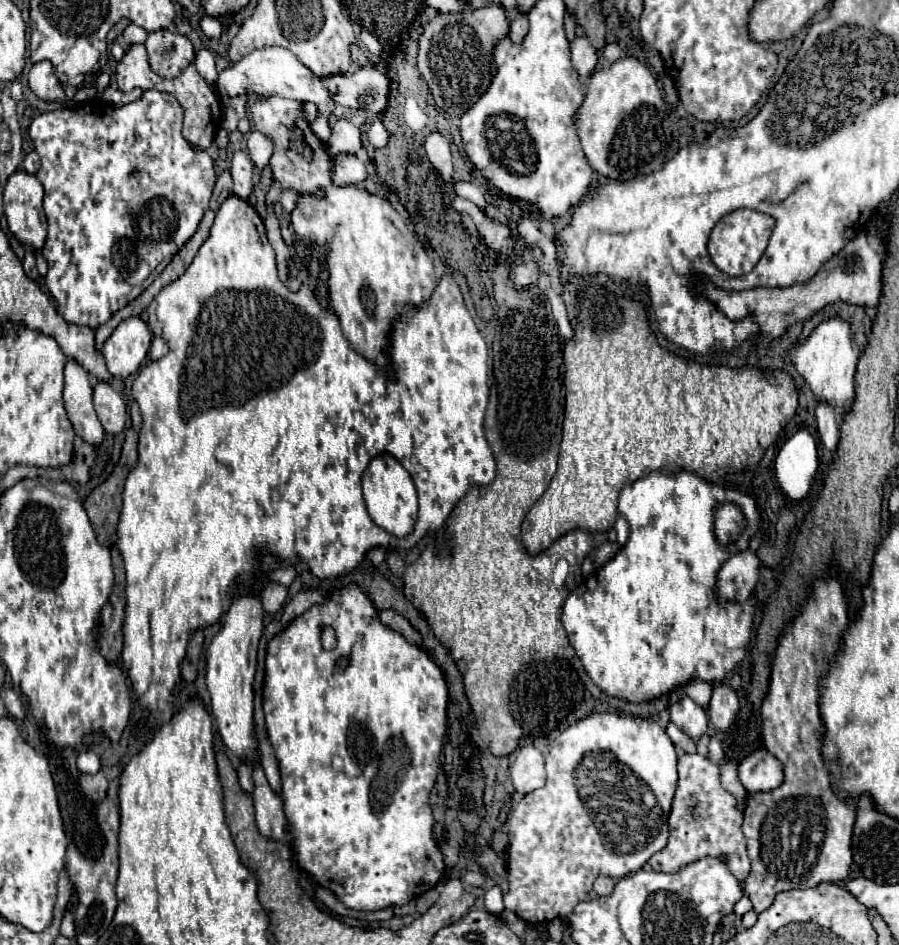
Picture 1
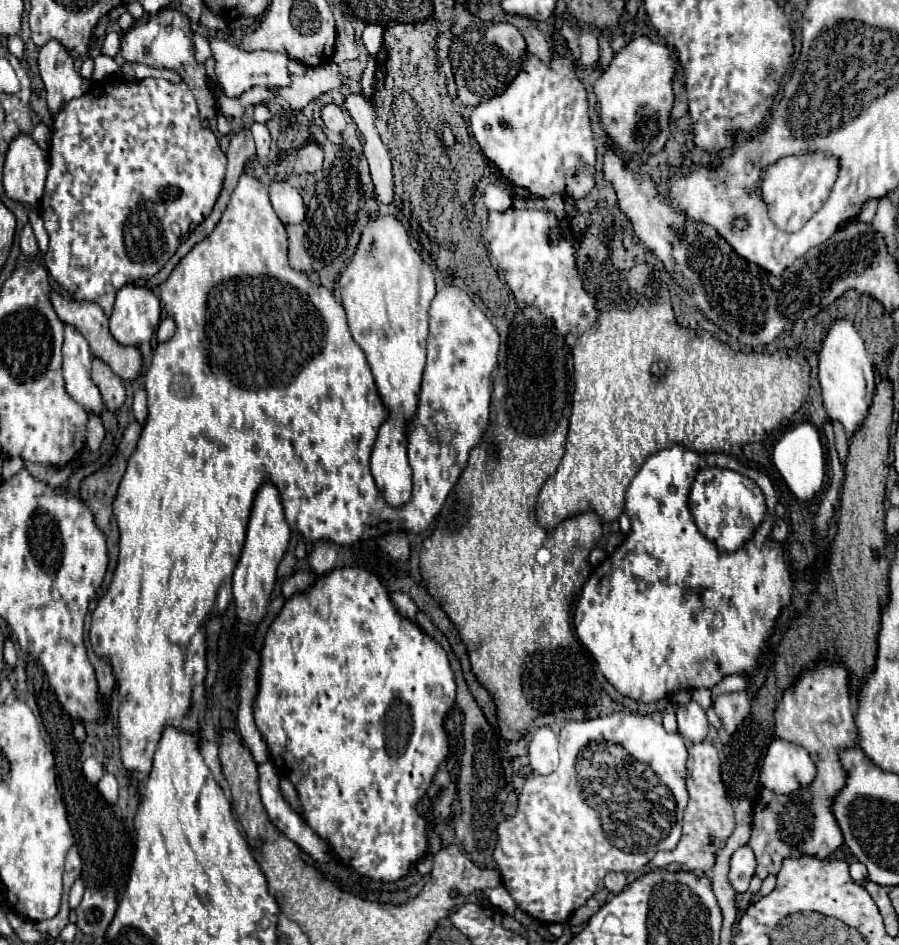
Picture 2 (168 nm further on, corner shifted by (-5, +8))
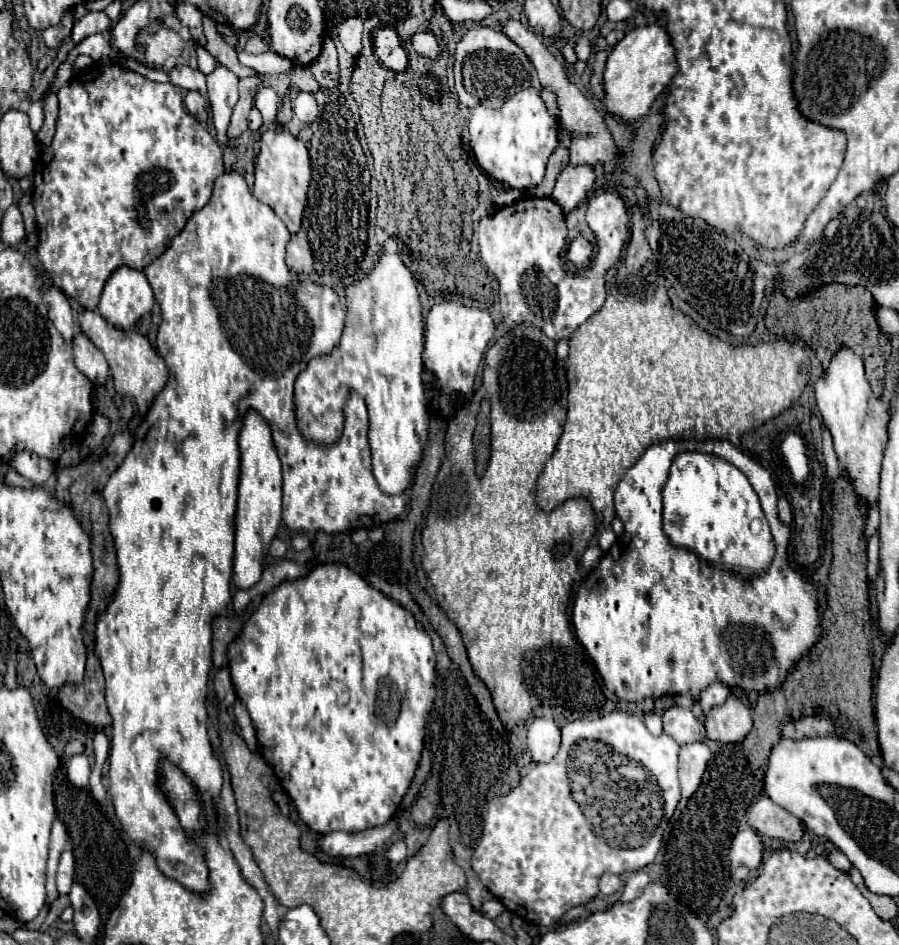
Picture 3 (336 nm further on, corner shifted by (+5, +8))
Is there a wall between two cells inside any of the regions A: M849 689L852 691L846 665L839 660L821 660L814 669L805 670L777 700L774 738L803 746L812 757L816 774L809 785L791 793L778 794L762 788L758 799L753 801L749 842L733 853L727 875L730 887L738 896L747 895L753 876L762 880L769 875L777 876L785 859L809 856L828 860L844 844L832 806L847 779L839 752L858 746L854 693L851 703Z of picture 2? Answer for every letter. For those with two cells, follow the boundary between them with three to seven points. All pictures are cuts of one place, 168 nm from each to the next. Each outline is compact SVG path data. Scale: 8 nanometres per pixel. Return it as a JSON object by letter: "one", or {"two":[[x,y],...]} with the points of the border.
{"A":{"two":[[746,845],[752,850],[755,857],[754,875]]}}

